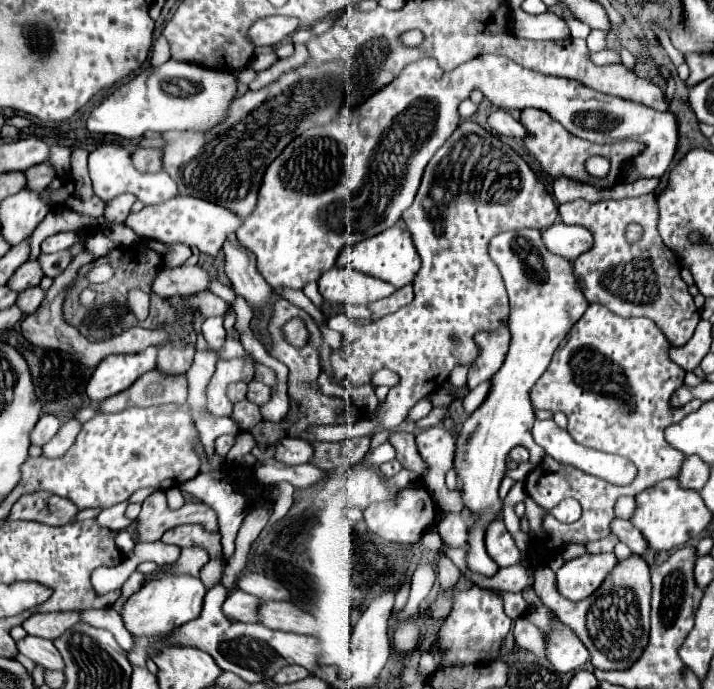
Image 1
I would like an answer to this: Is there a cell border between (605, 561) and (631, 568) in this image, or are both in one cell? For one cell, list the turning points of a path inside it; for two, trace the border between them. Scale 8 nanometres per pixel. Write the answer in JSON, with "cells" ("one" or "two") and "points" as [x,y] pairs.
{"cells":"two","points":[[588,597],[595,590],[598,590],[599,586],[602,586],[603,580],[606,580],[611,570],[615,569],[619,560]]}

